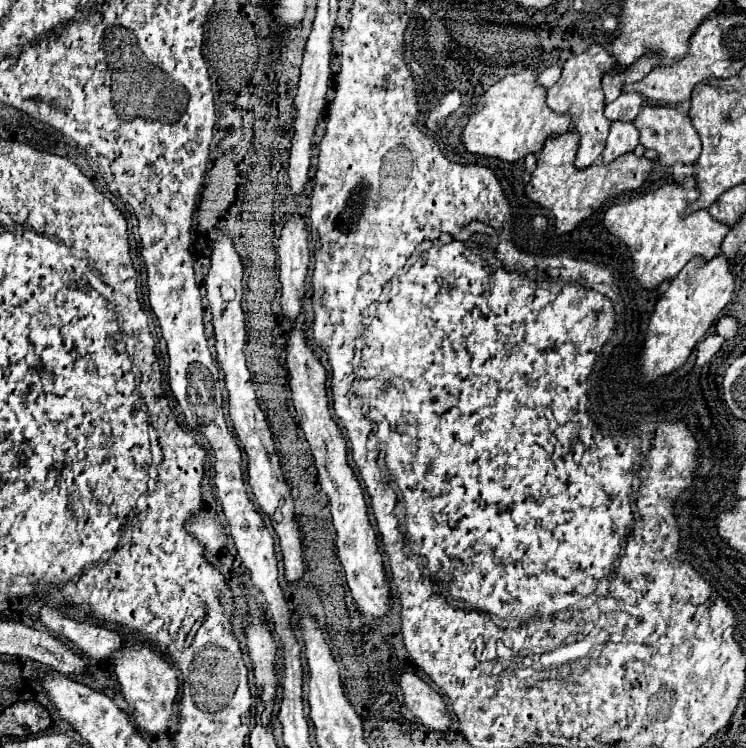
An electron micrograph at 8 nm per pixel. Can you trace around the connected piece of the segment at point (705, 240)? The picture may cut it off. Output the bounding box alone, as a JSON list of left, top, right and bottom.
[604,184,728,290]

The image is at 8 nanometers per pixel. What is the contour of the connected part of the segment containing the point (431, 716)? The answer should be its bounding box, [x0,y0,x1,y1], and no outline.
[400,672,452,732]

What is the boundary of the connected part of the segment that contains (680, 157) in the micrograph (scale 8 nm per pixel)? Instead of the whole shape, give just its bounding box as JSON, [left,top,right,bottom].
[634,106,700,166]

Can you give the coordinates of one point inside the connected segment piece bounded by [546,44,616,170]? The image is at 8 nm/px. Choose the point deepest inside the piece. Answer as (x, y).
(578, 93)

